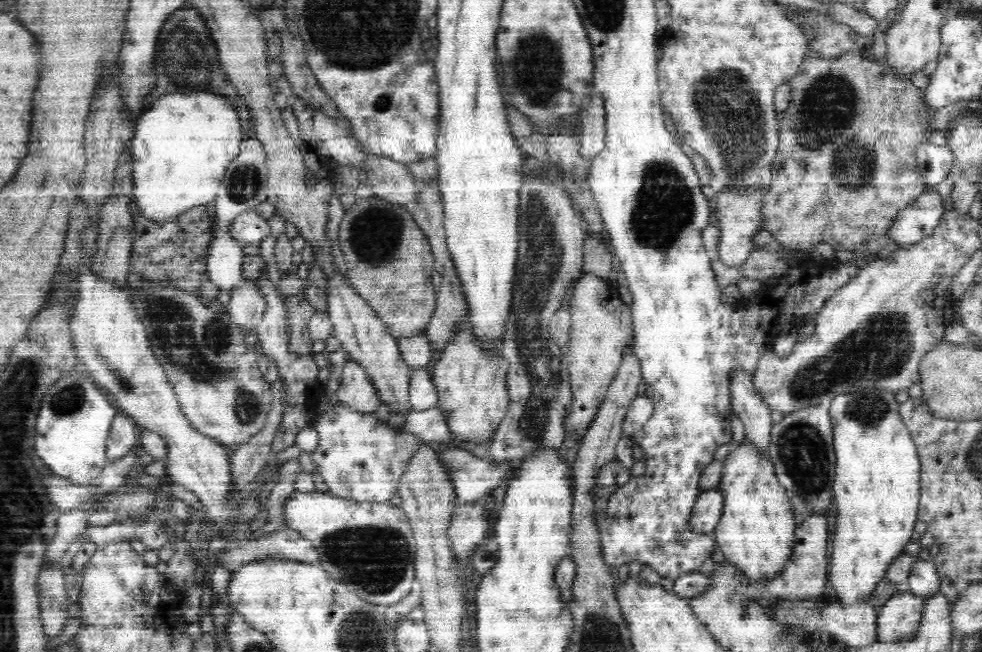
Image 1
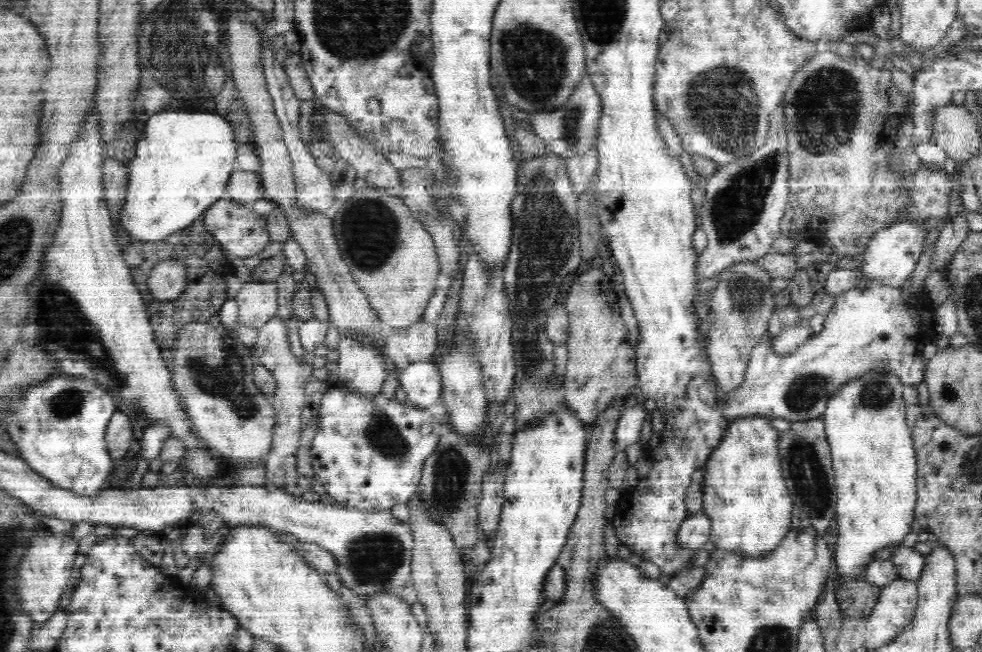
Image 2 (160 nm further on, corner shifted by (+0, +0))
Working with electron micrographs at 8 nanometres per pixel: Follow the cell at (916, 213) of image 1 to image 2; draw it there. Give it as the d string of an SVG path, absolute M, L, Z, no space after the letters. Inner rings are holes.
M911 220L895 221L883 230L878 230L876 236L872 238L871 245L866 252L862 253L862 265L858 267L863 277L874 277L882 283L888 285L901 285L909 274L914 272L914 267L922 254L924 242L928 234L921 222L912 222Z

